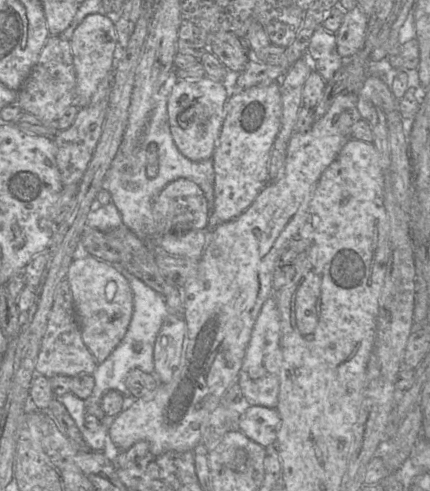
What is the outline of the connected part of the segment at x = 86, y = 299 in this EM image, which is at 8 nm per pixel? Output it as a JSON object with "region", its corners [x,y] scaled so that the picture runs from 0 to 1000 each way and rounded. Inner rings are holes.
{"region":[[[181,515],[153,566],[163,580],[174,635],[195,701],[223,737],[237,739],[288,688],[309,640],[309,595],[281,548],[247,532]]]}

